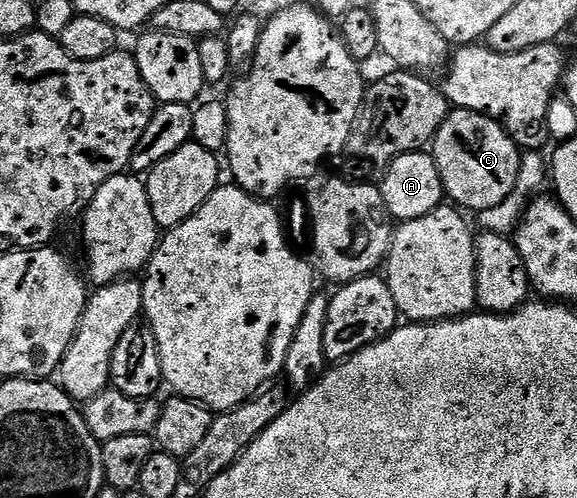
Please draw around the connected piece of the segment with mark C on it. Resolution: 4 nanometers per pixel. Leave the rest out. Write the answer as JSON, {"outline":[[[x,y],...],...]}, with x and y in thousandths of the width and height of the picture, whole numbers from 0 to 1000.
{"outline":[[[780,221],[750,277],[747,309],[761,339],[773,394],[808,426],[832,428],[863,416],[896,369],[905,305],[875,257],[842,231]]]}

